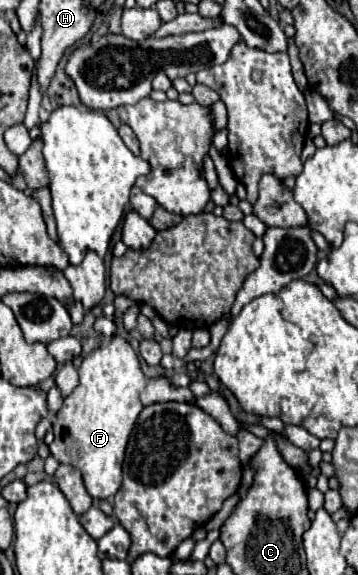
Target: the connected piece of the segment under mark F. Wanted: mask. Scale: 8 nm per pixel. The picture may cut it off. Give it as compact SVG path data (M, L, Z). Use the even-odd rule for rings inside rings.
M114 336L106 346L96 348L82 360L80 384L56 414L50 452L64 464L76 464L82 472L86 492L94 500L110 500L120 490L124 450L136 418L144 408L138 396L146 388L146 382L148 378L142 374L132 346Z

